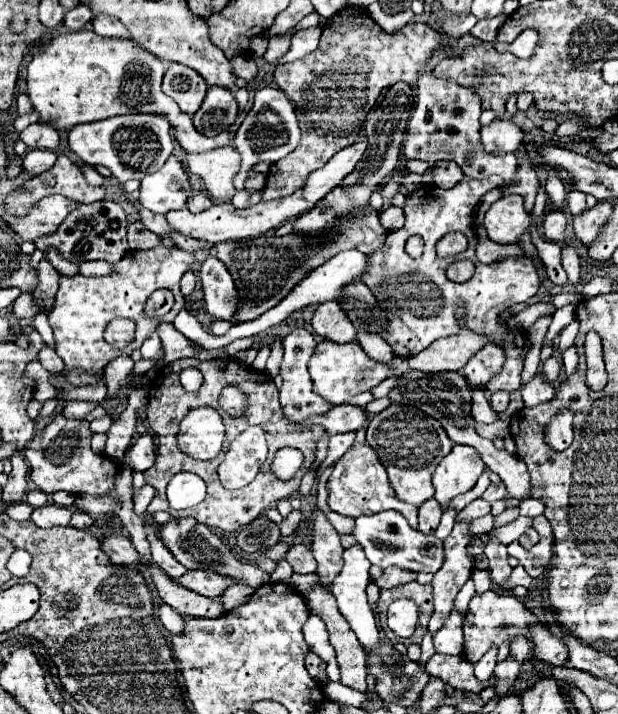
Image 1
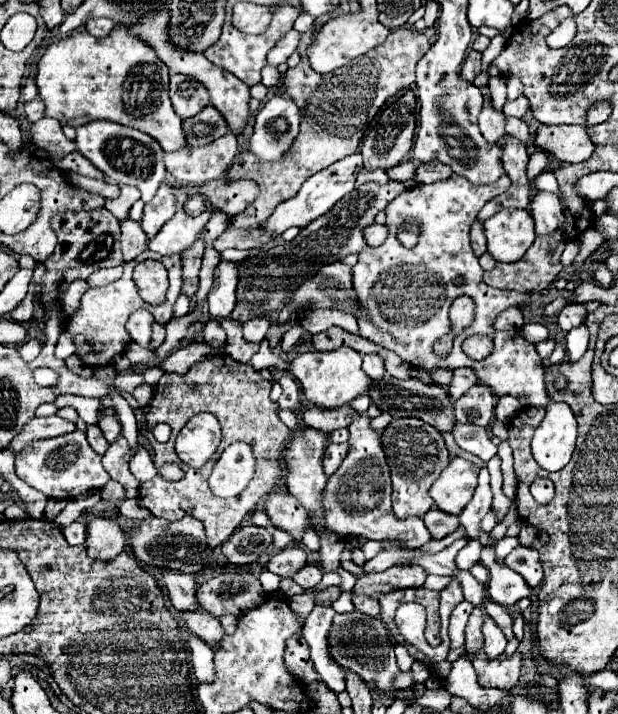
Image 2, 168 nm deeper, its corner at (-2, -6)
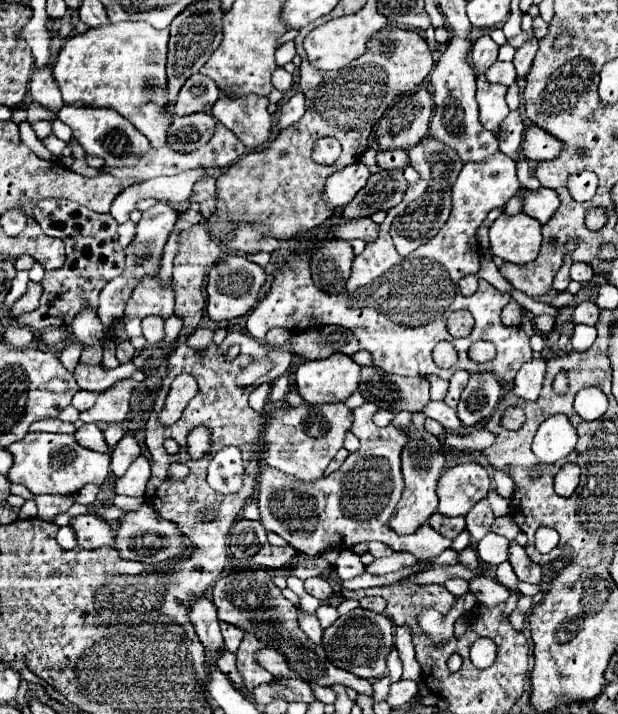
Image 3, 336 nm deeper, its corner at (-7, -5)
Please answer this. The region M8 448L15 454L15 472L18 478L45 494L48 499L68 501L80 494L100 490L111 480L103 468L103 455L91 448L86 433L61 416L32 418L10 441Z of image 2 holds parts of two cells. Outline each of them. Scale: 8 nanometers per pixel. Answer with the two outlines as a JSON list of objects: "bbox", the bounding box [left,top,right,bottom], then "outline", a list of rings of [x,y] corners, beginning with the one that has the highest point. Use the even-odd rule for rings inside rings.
[{"bbox":[8,416,77,455],"outline":[[[61,416],[35,417],[29,420],[17,436],[10,441],[8,448],[16,455],[30,442],[63,436],[75,430],[77,430],[77,426],[72,421],[63,419]]]},{"bbox":[15,429,111,501],"outline":[[[78,429],[63,436],[27,444],[15,455],[15,472],[26,485],[42,492],[48,499],[66,501],[80,494],[100,490],[111,480],[103,468],[103,455],[91,448],[86,433]]]}]

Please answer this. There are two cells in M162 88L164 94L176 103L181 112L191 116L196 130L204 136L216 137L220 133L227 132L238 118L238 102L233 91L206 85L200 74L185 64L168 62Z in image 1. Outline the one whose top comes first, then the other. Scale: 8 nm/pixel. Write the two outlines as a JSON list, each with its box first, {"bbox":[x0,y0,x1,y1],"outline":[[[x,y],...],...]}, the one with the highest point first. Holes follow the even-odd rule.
[{"bbox":[163,62,208,117],"outline":[[[168,62],[163,76],[163,91],[176,105],[192,117],[200,109],[208,85],[193,68],[180,63]]]},{"bbox":[191,86,238,137],"outline":[[[208,86],[200,109],[191,117],[198,132],[216,137],[228,131],[238,118],[238,102],[233,91],[227,88]]]}]

